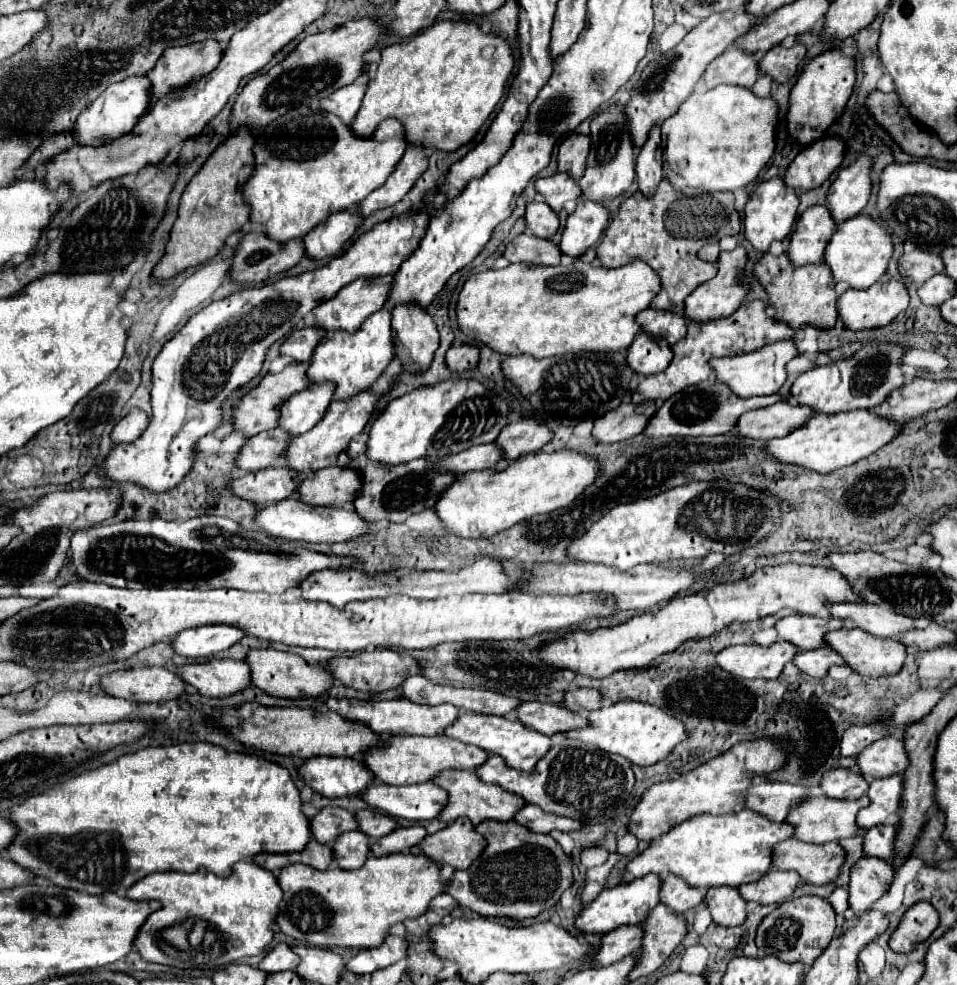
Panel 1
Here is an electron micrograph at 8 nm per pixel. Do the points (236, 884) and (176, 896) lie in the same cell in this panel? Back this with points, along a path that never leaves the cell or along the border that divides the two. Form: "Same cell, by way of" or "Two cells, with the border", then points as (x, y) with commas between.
Same cell, by way of (208, 905), (195, 910)

